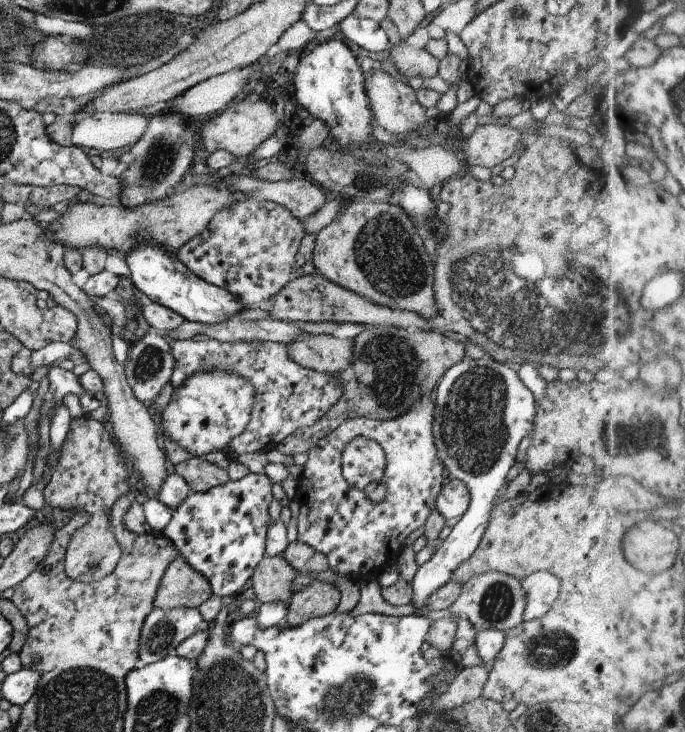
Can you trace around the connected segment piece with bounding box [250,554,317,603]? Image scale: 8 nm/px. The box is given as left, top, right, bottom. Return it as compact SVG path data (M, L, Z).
M264 555L264 558L258 563L254 569L250 586L260 591L257 600L262 603L271 603L274 601L288 601L293 595L293 583L297 574L308 575L312 579L317 574L297 572L291 568L291 564L283 557Z

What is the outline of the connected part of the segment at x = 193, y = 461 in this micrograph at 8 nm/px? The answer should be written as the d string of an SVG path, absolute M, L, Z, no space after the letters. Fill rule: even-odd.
M192 457L178 463L175 472L184 478L192 493L206 492L215 486L226 484L230 479L224 469L201 457Z

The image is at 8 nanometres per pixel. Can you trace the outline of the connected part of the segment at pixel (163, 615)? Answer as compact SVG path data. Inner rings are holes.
M173 608L168 610L154 609L144 621L141 628L141 637L139 640L139 660L137 668L145 667L150 663L155 663L165 656L174 654L176 648L181 642L184 642L188 637L193 634L210 631L214 628L214 622L205 621L202 618L198 609L193 608Z

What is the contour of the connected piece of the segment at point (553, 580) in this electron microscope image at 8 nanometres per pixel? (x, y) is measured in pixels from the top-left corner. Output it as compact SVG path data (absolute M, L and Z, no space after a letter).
M534 571L521 581L525 592L526 621L542 618L560 594L560 582L554 574L548 571Z

